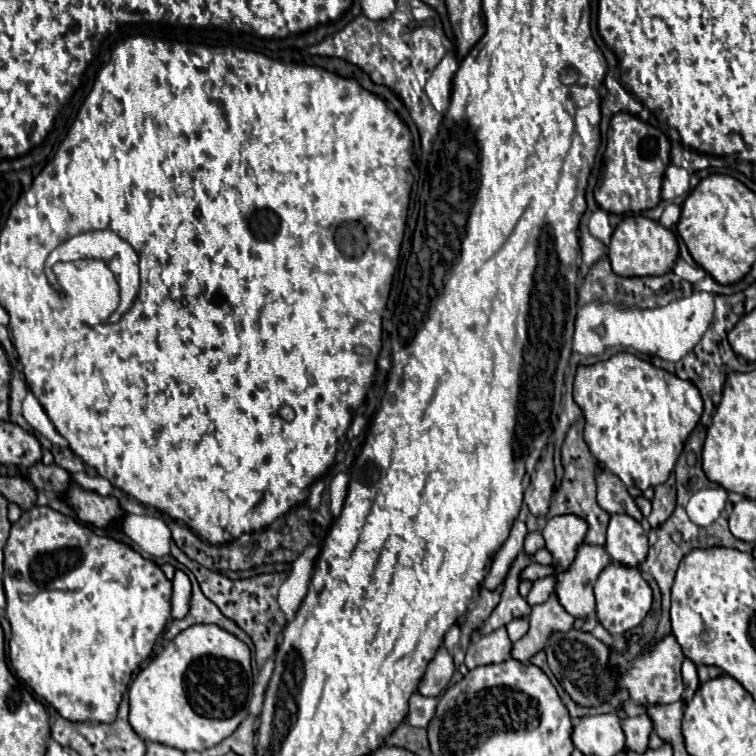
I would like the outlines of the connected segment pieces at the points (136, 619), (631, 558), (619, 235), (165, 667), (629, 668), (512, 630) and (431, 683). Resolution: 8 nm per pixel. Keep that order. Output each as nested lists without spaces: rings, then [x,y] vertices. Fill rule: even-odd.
[[[31,507],[29,511],[23,511],[21,519],[13,523],[9,541],[5,545],[5,597],[7,597],[7,619],[11,623],[13,637],[9,641],[9,661],[15,669],[15,673],[47,703],[51,703],[61,717],[67,721],[99,721],[99,723],[111,723],[117,717],[119,703],[123,699],[123,693],[133,677],[133,671],[151,655],[153,645],[161,631],[165,629],[169,617],[171,617],[171,581],[163,575],[163,571],[149,559],[143,559],[137,551],[129,549],[127,545],[111,539],[111,537],[99,537],[95,535],[87,525],[77,523],[73,517],[67,517],[59,511],[53,511],[51,507]]]
[[[611,515],[605,549],[611,561],[625,567],[637,567],[647,559],[647,533],[633,517]]]
[[[643,215],[625,217],[613,231],[609,243],[609,261],[617,275],[621,277],[659,277],[673,269],[679,257],[679,247],[673,231],[665,229],[659,221]]]
[[[191,625],[169,641],[165,651],[139,671],[129,689],[129,723],[143,741],[163,743],[181,751],[203,751],[227,739],[247,717],[247,701],[253,685],[251,651],[233,633],[217,625]]]
[[[631,637],[629,641],[629,651],[625,655],[611,653],[611,665],[621,671],[619,675],[619,687],[629,689],[629,697],[635,705],[665,705],[679,701],[683,697],[683,677],[681,677],[681,663],[685,661],[685,655],[675,641],[675,637],[667,637],[657,647],[645,651],[639,643],[639,637]]]
[[[513,619],[511,623],[507,623],[507,631],[509,631],[509,639],[515,643],[519,641],[529,629],[529,621],[527,619]]]
[[[441,647],[437,651],[435,659],[427,665],[425,677],[419,685],[419,693],[425,697],[439,697],[445,691],[445,687],[449,685],[453,671],[455,671],[455,667],[453,667],[451,655],[447,653],[445,647]]]

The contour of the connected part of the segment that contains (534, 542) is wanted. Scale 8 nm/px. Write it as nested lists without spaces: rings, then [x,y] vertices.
[[[539,532],[528,533],[524,541],[524,552],[525,553],[533,557],[536,551],[543,547],[545,547],[545,541],[541,533]]]

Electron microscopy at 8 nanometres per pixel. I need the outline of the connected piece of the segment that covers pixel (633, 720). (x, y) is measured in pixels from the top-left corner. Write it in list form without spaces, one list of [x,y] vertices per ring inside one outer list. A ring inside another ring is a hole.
[[[641,713],[641,715],[635,715],[635,717],[627,717],[627,719],[621,719],[621,725],[623,725],[623,733],[625,733],[625,745],[627,749],[631,749],[633,753],[645,753],[647,751],[647,739],[649,739],[649,733],[651,733],[651,719]]]

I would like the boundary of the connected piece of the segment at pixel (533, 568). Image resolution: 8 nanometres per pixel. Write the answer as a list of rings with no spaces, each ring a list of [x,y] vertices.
[[[531,563],[523,573],[521,573],[521,579],[531,579],[531,581],[537,581],[541,577],[547,577],[551,575],[555,569],[553,565],[539,565],[539,563]]]

